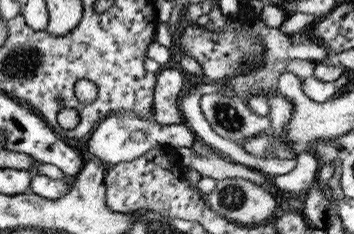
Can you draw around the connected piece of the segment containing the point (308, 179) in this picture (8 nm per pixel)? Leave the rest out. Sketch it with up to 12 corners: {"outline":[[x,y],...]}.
{"outline":[[309,152],[295,167],[273,175],[281,194],[302,199],[315,184],[319,162]]}

